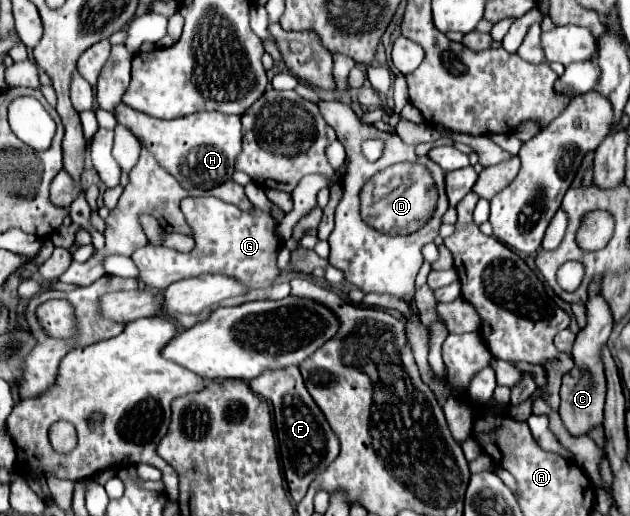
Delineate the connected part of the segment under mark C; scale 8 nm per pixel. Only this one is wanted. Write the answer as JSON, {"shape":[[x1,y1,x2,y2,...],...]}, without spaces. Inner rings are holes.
{"shape":[[598,282,590,286,590,300,586,304,588,312,588,326,578,334,572,358,574,358,574,368,562,376,562,386,560,386,560,418,564,426,570,430,572,436,584,436,588,430,594,426,602,424,602,410,604,410,604,396,606,396,606,378,604,378,604,366,598,356,600,348,606,344,610,332,612,332,612,312,608,304,604,302,600,294]]}

